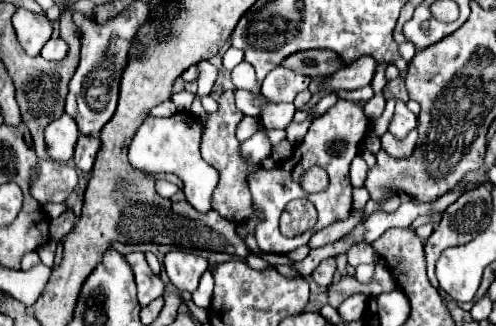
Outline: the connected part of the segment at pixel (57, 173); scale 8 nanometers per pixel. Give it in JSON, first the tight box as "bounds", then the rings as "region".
{"bounds":[31,158,77,204],"region":[[[41,158],[37,160],[31,184],[31,196],[37,198],[37,202],[45,204],[67,200],[75,186],[77,186],[77,172],[73,166]]]}

